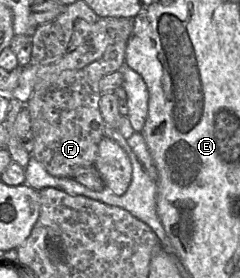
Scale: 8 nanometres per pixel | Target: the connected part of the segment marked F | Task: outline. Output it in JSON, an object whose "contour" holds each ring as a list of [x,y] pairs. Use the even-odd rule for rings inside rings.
{"contour":[[[116,41],[106,49],[101,58],[87,66],[51,75],[35,85],[26,104],[31,115],[34,135],[34,148],[30,156],[38,160],[52,176],[74,179],[79,171],[95,166],[99,143],[105,136],[105,122],[99,108],[100,81],[109,73],[119,71],[125,64],[126,45],[126,41]]]}

